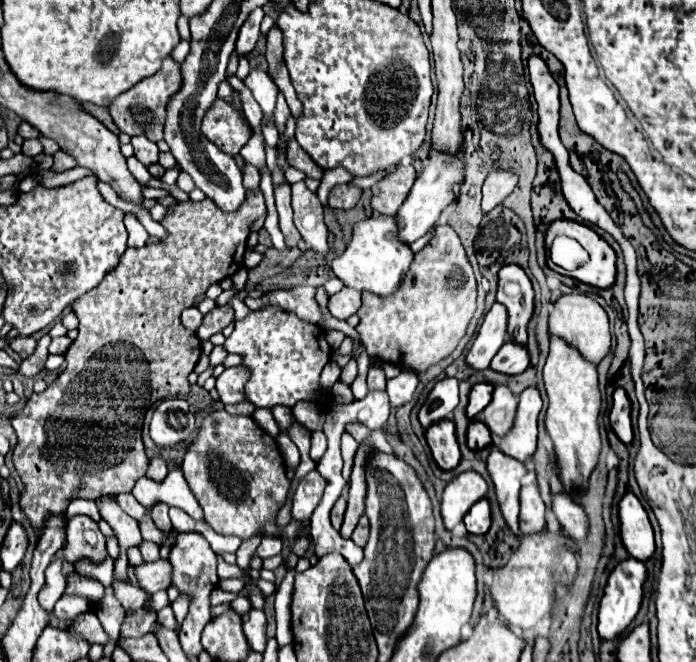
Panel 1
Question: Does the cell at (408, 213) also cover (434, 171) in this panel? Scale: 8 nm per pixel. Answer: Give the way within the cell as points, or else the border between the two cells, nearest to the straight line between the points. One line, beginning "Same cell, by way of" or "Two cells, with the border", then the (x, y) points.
Same cell, by way of (421, 192)

